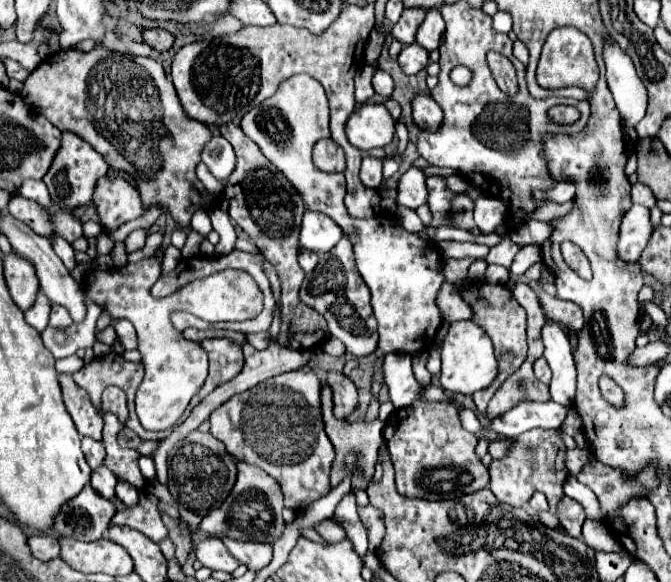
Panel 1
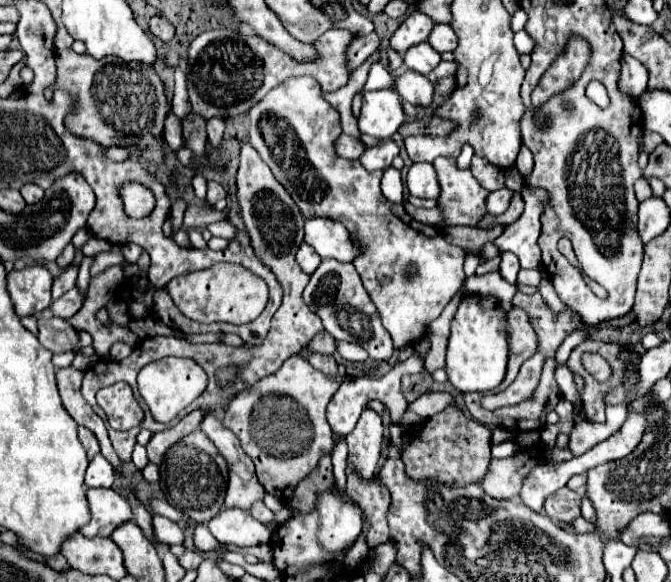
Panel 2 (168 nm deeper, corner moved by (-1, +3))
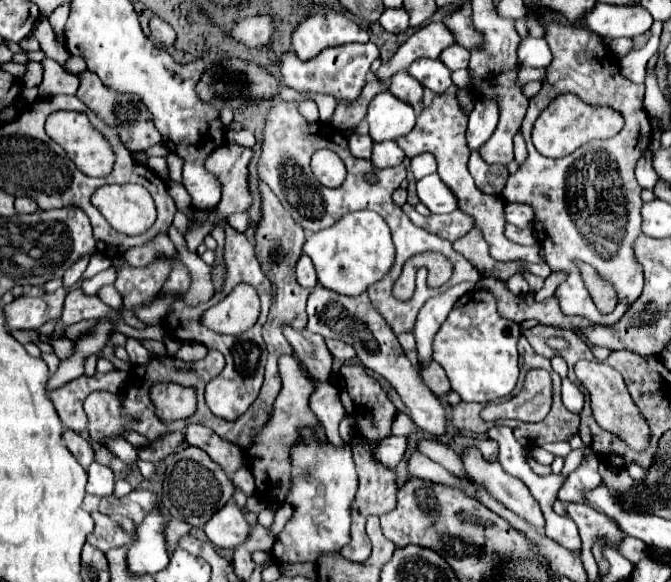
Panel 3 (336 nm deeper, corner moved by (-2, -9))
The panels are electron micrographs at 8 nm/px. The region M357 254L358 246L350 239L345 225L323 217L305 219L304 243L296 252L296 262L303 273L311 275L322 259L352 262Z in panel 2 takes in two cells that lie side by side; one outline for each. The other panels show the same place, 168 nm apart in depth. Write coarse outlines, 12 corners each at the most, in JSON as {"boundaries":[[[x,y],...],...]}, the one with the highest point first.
{"boundaries":[[[305,219],[304,243],[321,259],[352,262],[358,246],[345,225]],[[302,243],[296,262],[303,273],[317,270],[321,256],[309,244]]]}

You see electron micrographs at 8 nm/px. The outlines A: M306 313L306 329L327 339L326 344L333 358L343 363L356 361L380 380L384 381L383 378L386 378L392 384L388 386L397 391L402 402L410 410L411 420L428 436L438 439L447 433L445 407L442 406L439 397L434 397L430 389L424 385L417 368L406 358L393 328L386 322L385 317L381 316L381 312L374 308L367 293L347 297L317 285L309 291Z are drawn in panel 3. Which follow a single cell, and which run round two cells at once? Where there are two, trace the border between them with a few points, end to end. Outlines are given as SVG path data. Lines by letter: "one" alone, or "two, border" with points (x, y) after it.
A: two, border (327, 339), (339, 339), (349, 343), (355, 350), (356, 360)

